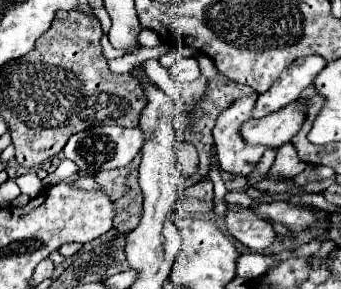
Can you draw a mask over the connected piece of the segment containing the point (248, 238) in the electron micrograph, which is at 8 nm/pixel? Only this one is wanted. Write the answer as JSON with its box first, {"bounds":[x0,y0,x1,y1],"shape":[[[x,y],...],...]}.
{"bounds":[226,204,276,250],"shape":[[[238,204],[228,206],[226,228],[238,242],[252,250],[268,248],[276,236],[274,228],[268,222],[254,216],[250,208],[242,208]]]}

